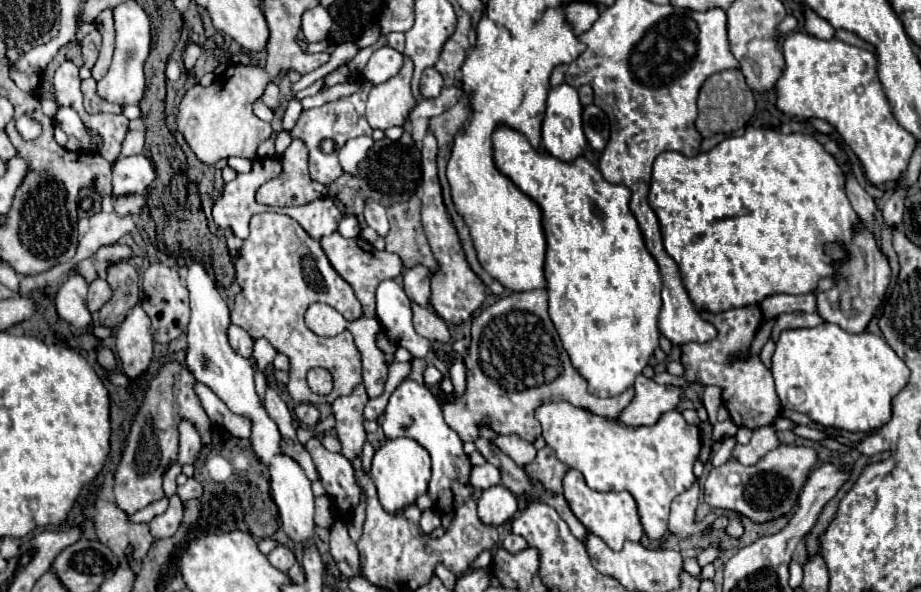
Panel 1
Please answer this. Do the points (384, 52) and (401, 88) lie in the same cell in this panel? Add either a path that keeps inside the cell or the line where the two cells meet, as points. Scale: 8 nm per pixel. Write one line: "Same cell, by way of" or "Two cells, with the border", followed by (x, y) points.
Two cells, with the border (372, 86), (380, 85), (394, 77), (402, 67), (404, 56)

